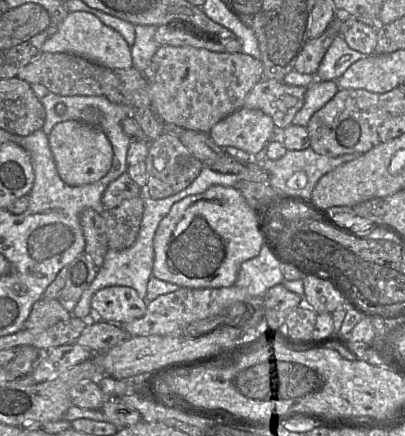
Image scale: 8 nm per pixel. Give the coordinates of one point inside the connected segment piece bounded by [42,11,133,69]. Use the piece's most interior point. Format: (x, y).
(81, 33)

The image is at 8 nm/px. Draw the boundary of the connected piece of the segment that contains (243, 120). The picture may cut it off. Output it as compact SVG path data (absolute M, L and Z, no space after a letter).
M241 107L209 131L210 137L221 148L235 147L257 154L274 138L272 118L260 110Z

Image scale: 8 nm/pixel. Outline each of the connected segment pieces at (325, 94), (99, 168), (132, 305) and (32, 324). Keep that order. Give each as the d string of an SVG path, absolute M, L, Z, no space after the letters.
M336 80L315 81L307 87L304 105L296 113L291 124L306 127L313 114L329 102L338 90Z
M76 120L56 124L48 135L57 172L63 182L70 186L81 186L98 181L110 169L113 158L111 144L98 127Z
M108 286L92 296L91 308L95 311L98 320L124 325L143 317L147 303L131 287Z
M41 298L36 301L24 323L25 330L44 330L60 321L66 321L72 313L67 311L57 299Z

